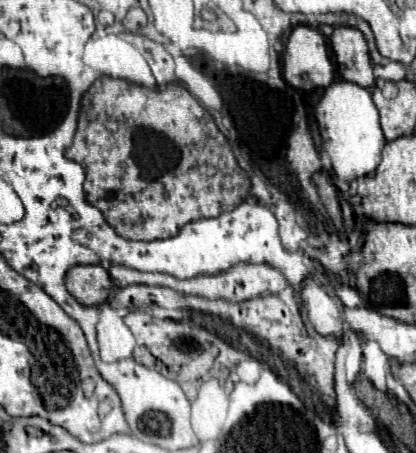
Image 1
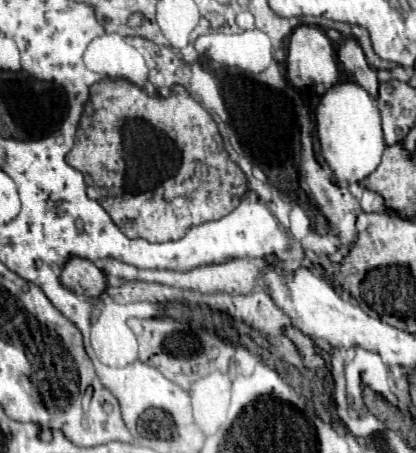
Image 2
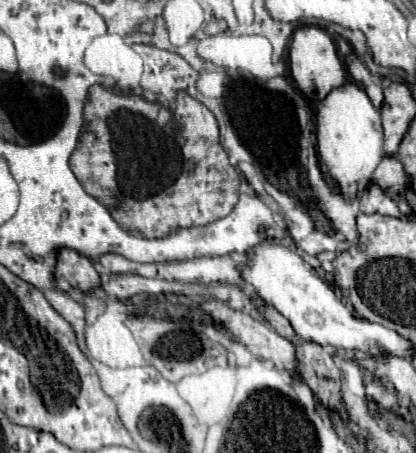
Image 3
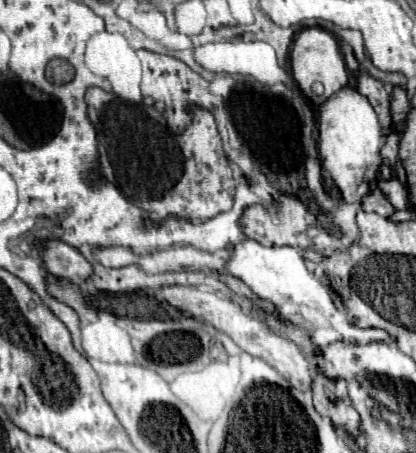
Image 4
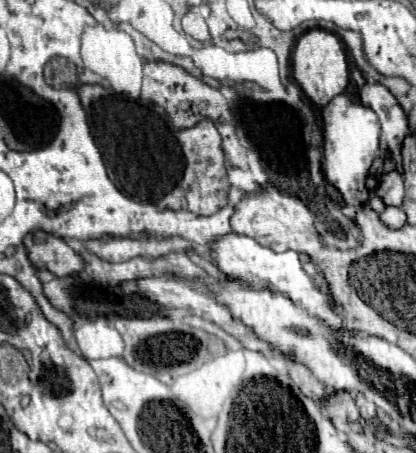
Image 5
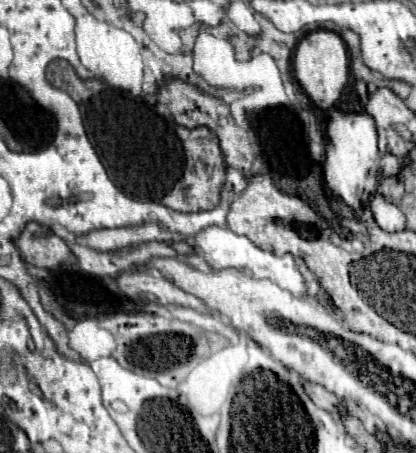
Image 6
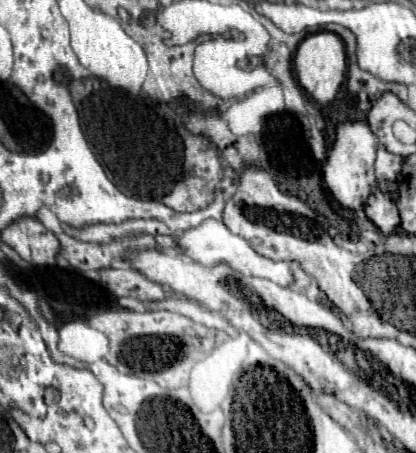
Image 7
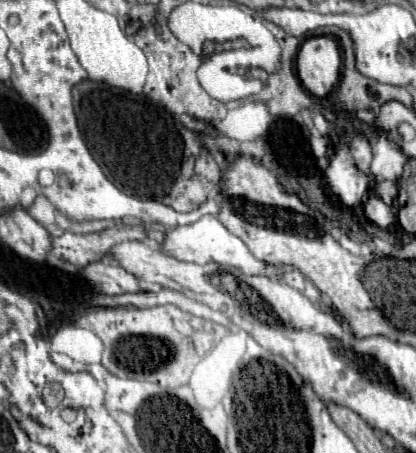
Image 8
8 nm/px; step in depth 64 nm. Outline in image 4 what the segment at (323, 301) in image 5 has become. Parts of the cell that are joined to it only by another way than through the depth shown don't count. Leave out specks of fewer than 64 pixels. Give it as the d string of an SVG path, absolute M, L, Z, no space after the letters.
M240 240L234 246L228 248L226 256L226 270L240 278L256 296L276 304L284 316L290 320L296 320L304 328L312 330L312 342L318 346L344 340L344 342L354 342L354 344L366 344L370 340L382 340L390 342L390 336L386 332L374 330L374 328L356 328L346 320L346 312L334 304L330 288L322 286L322 282L310 274L304 266L304 258L300 250L296 248L268 248L258 244L256 240Z

